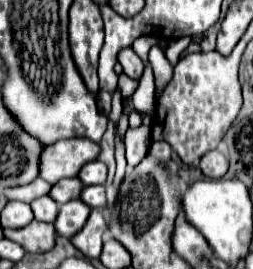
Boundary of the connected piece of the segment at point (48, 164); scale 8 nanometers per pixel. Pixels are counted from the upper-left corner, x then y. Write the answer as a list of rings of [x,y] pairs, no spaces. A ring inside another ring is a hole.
[[[63,139],[43,147],[39,155],[39,177],[47,183],[57,183],[63,177],[77,177],[79,167],[97,159],[99,145],[87,139]]]

